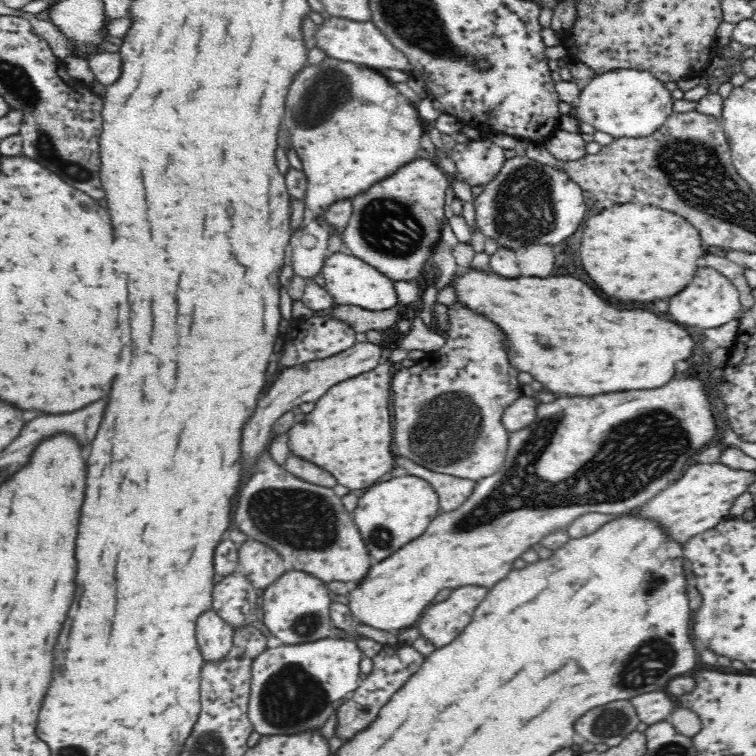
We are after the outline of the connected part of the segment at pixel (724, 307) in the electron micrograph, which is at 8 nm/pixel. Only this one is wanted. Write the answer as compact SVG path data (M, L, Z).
M710 267L698 268L694 280L670 302L670 314L674 320L688 324L688 326L700 326L700 328L716 328L730 320L738 318L741 312L739 291L721 272Z

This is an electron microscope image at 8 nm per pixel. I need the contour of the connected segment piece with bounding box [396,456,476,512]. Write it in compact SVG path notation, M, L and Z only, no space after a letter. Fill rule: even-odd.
M396 458L396 466L404 468L406 474L418 476L432 485L432 489L439 497L439 507L445 512L456 511L472 495L476 481L460 476L432 472L420 464L414 464L408 458Z

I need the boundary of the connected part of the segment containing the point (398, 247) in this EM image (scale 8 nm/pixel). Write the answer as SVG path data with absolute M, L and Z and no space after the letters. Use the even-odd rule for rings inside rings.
M418 158L402 166L394 176L380 180L364 194L352 198L354 214L342 230L343 249L371 264L392 281L412 282L426 268L438 242L444 224L444 192L448 179L430 159ZM360 228L400 228L378 242L374 236L362 236ZM362 236L362 238L360 238Z

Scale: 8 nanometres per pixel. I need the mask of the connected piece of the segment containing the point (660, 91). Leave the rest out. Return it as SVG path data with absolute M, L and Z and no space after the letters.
M617 69L597 75L581 90L572 114L582 123L591 124L595 130L611 134L614 138L650 136L674 112L675 98L650 72Z

